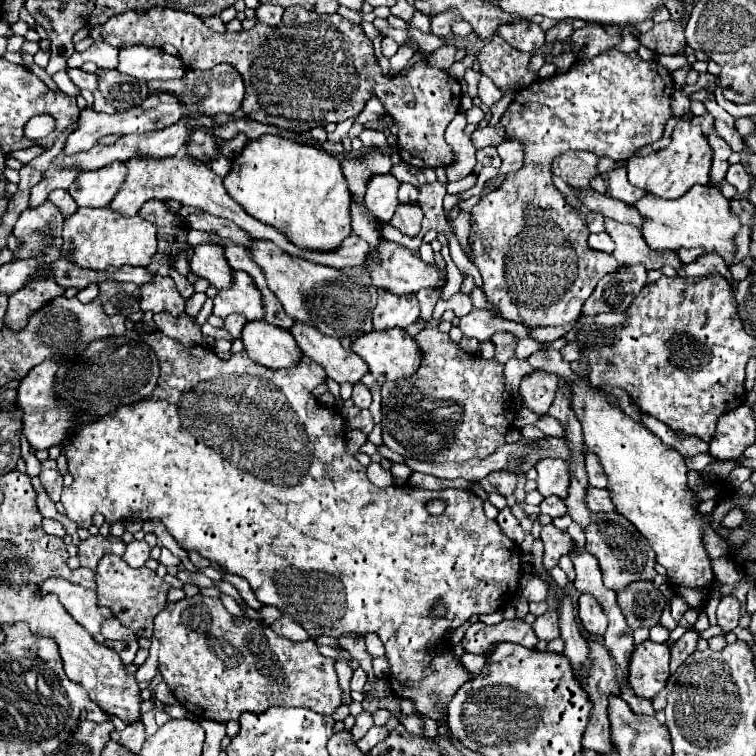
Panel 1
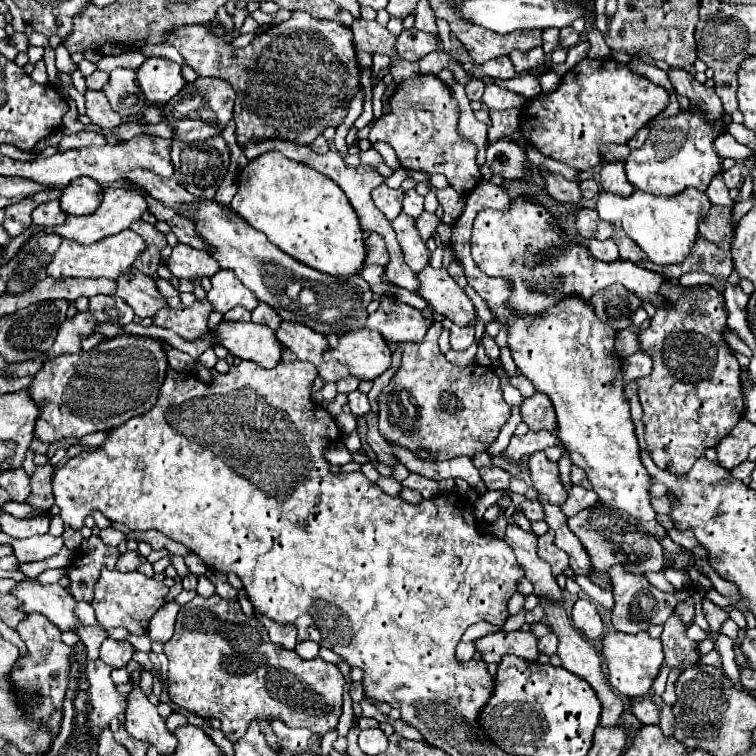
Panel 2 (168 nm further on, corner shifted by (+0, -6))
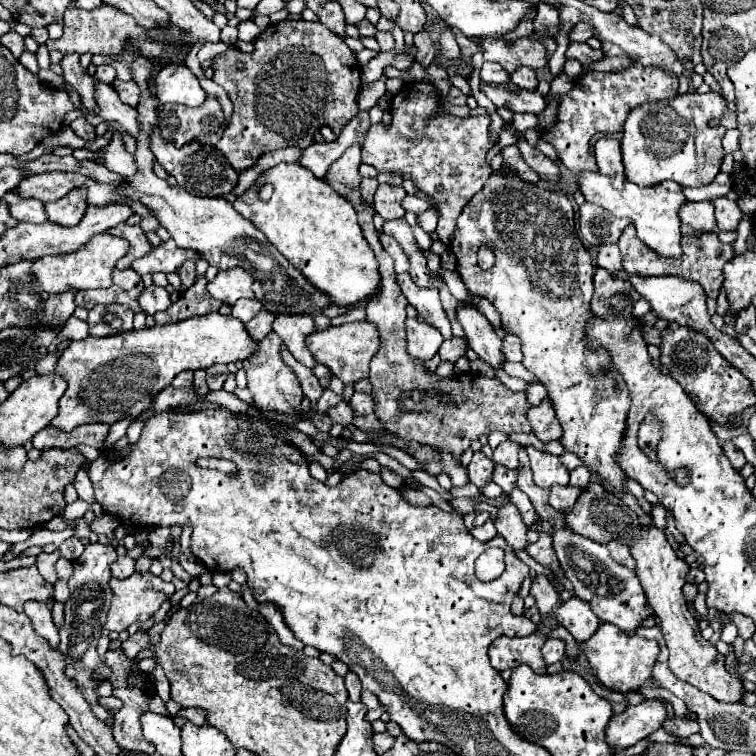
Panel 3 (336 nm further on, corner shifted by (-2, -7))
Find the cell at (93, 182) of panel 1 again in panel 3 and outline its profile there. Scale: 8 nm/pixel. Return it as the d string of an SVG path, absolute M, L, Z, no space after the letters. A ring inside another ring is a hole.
M85 189L69 191L63 199L45 203L47 219L51 223L63 225L63 227L77 225L81 221L81 217L85 215L85 209L87 209L87 193L85 193Z

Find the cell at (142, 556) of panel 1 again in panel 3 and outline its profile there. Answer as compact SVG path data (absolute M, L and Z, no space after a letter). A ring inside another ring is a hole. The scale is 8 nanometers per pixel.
M119 557L111 565L111 575L117 579L127 579L131 573L135 573L135 561L131 557Z

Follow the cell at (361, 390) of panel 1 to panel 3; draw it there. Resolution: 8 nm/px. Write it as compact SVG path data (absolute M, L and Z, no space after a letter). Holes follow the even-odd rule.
M353 393L351 397L351 407L357 415L367 415L367 413L373 413L373 397L367 395L367 393Z

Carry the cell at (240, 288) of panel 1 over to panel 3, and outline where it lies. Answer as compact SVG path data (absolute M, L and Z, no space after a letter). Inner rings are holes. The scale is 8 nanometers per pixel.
M235 267L231 271L219 271L217 277L207 285L207 291L221 299L227 305L233 305L237 299L253 299L253 279L249 271L243 271L243 267Z

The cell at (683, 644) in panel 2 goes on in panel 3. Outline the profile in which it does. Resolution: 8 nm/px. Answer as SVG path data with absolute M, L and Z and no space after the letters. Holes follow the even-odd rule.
M651 521L651 525L643 525L639 541L633 543L629 549L637 563L635 571L641 579L647 599L649 599L651 607L655 609L655 615L659 617L659 627L661 627L661 633L667 641L669 653L671 653L669 669L673 671L673 675L679 677L681 681L691 683L697 689L709 693L717 701L741 703L743 697L747 695L743 681L725 669L725 657L719 655L717 649L701 637L697 621L687 607L687 601L683 595L683 585L685 585L685 577L689 573L689 563L683 563L675 555L675 549L667 543L663 531L657 529L653 525L653 521Z

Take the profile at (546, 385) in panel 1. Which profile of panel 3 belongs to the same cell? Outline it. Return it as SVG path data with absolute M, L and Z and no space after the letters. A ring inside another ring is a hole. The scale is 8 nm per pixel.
M545 399L541 405L537 407L531 407L529 413L527 413L527 419L533 427L533 433L539 441L543 443L549 443L549 441L557 441L561 439L561 425L557 421L557 415L555 415L555 409L551 405L549 399Z

